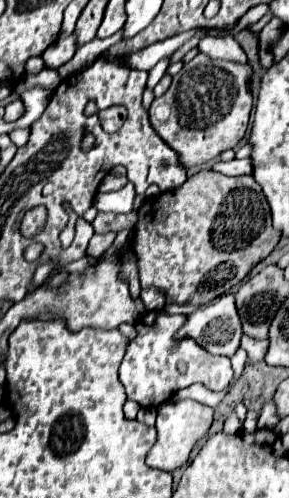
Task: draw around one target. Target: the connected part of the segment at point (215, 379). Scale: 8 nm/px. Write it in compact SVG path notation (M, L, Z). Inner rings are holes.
M146 313L138 321L138 337L130 341L126 357L120 365L120 381L126 389L130 401L136 401L140 407L158 407L168 401L176 391L186 389L194 383L202 383L210 391L224 391L232 377L232 365L228 357L214 357L206 349L198 347L196 341L174 341L174 333L186 321L184 315L166 315L166 313Z

